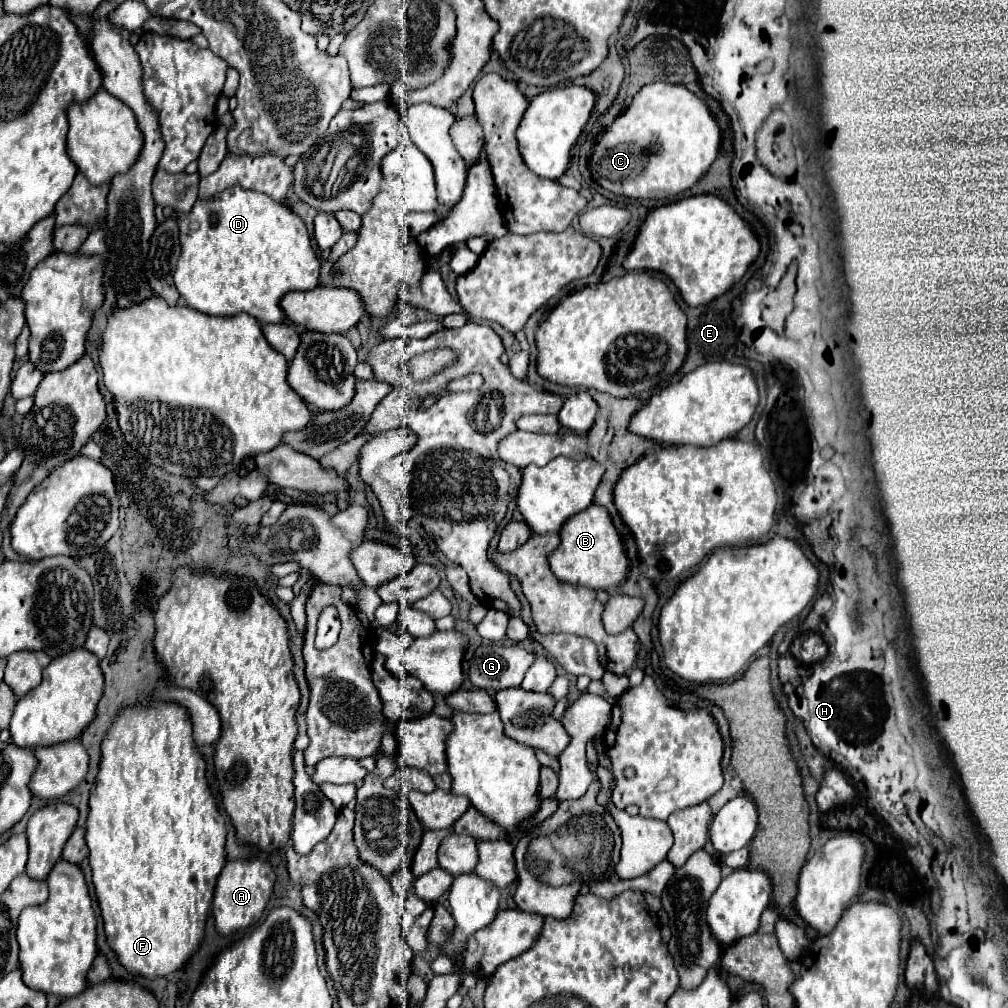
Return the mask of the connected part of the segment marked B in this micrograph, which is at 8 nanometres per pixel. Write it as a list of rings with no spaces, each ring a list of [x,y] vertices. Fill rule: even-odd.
[[[590,504],[584,514],[578,512],[572,520],[564,522],[564,528],[560,528],[560,544],[548,558],[548,564],[560,582],[592,590],[612,590],[628,576],[628,558],[622,540],[608,516],[608,510],[598,504]]]

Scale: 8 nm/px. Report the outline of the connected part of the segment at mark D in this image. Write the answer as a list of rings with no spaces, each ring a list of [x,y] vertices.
[[[234,186],[210,198],[198,198],[188,214],[176,212],[176,220],[180,226],[182,252],[174,272],[174,282],[184,302],[198,312],[210,316],[234,316],[246,312],[258,322],[280,324],[284,318],[280,308],[282,296],[290,290],[312,290],[318,286],[320,262],[310,246],[304,220],[268,194]]]

